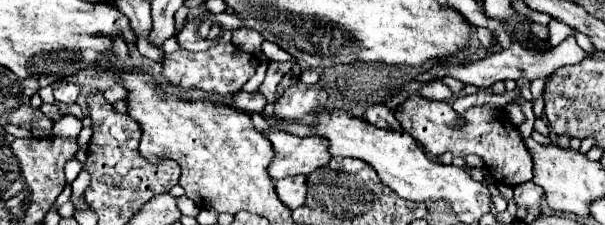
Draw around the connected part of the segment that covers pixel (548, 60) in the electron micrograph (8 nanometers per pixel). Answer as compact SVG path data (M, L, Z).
M568 36L564 42L560 42L558 46L550 48L548 52L528 52L524 48L520 48L520 44L512 44L512 48L502 50L500 54L492 54L486 56L482 60L476 60L472 64L466 66L436 66L426 74L420 74L416 80L432 80L432 78L442 78L442 76L452 76L462 80L464 84L474 84L478 88L490 88L496 80L518 80L518 78L528 78L528 80L536 80L536 78L548 78L554 70L558 70L564 64L578 64L584 58L584 50L576 44L574 36Z

